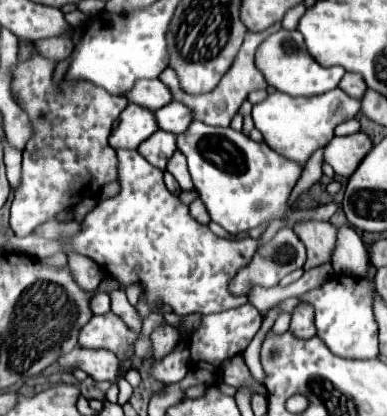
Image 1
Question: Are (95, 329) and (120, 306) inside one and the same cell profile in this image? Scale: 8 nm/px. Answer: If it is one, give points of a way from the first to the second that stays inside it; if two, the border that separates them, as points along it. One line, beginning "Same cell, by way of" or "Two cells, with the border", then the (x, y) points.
Two cells, with the border (110, 312), (120, 317), (125, 322), (125, 325), (130, 327), (131, 331), (134, 331), (139, 336)

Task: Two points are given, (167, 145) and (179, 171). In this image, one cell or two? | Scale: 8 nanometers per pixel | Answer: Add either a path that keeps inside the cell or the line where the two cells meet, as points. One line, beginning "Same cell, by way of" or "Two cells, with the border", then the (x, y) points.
Two cells, with the border (166, 170), (169, 161), (173, 158), (173, 155), (175, 154), (175, 151), (178, 150)

